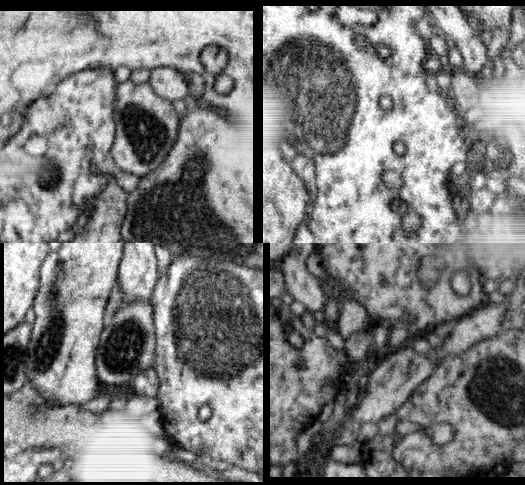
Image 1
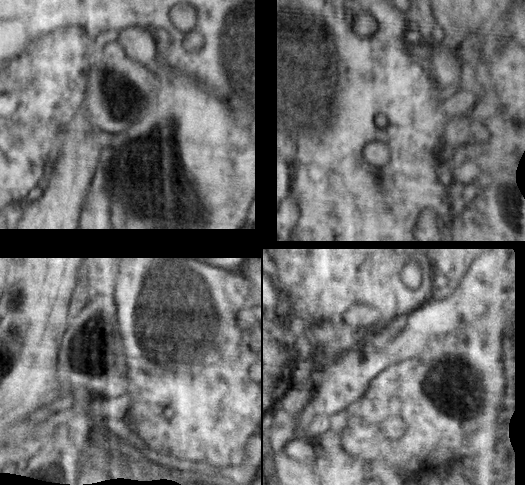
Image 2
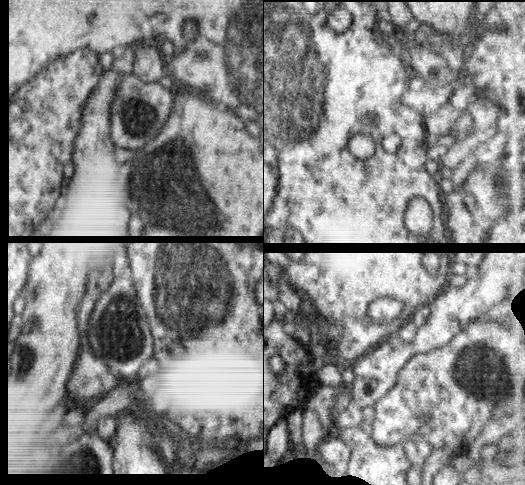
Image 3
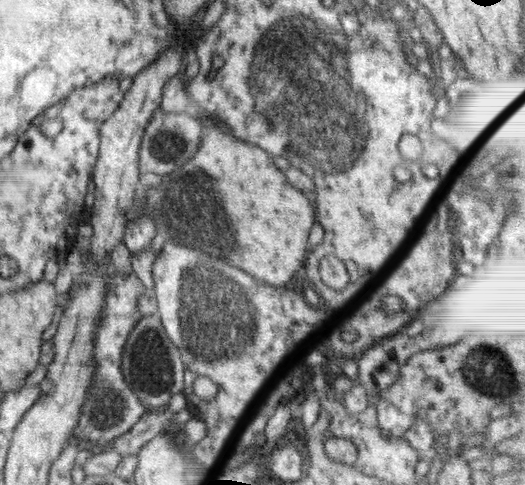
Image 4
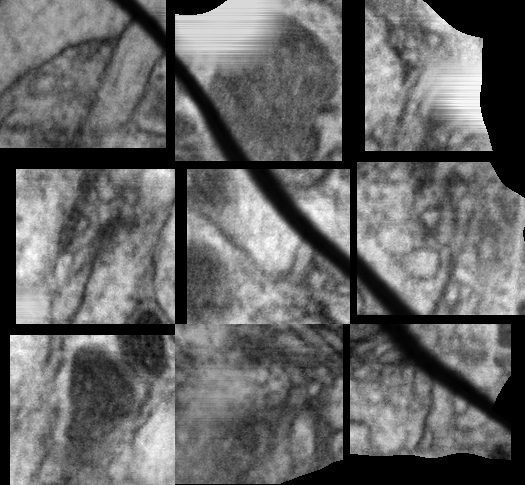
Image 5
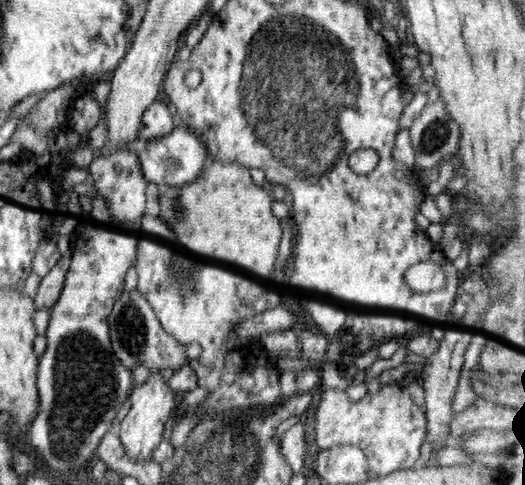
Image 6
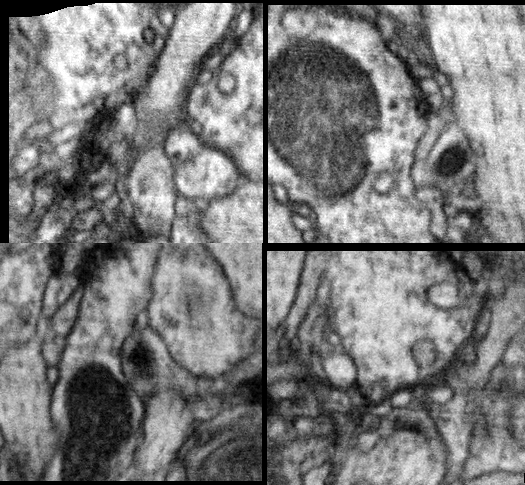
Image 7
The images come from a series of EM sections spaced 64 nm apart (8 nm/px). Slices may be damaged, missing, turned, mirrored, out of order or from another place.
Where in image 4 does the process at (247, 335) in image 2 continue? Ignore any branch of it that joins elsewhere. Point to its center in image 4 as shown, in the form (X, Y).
(229, 327)

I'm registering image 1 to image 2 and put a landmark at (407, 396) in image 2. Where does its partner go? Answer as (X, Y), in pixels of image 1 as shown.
(455, 402)

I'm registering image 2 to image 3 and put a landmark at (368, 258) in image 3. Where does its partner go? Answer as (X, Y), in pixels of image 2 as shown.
(350, 265)

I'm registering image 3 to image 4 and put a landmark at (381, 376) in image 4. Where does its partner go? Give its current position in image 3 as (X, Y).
(378, 381)

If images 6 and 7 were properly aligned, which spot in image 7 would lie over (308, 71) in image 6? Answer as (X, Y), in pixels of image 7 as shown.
(328, 94)

